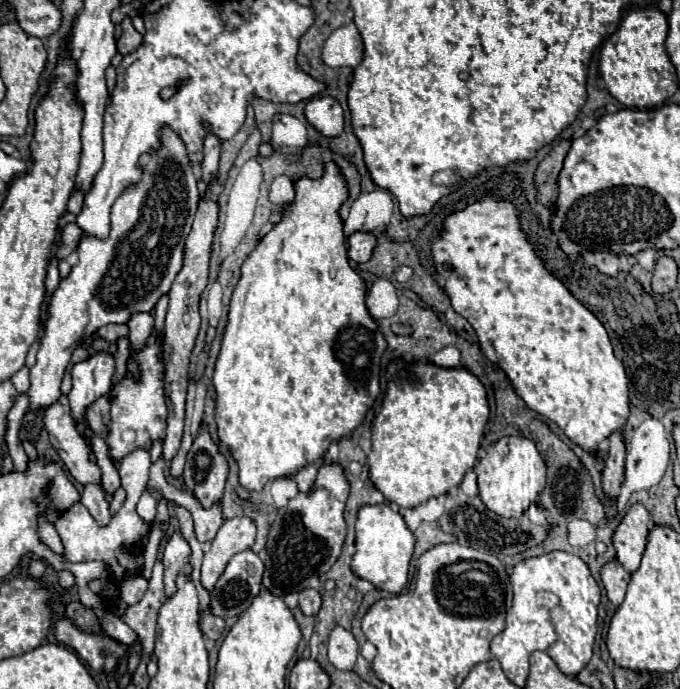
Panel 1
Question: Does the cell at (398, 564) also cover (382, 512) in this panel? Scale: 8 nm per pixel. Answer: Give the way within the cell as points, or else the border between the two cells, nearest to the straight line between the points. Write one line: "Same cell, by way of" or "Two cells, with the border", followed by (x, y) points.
Same cell, by way of (392, 536)

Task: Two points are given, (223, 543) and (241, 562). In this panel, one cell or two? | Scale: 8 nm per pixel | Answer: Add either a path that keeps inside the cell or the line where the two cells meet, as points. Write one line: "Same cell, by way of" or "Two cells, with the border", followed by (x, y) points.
Two cells, with the border (210, 592), (214, 588), (218, 577), (224, 572), (228, 561), (236, 553), (251, 550)

